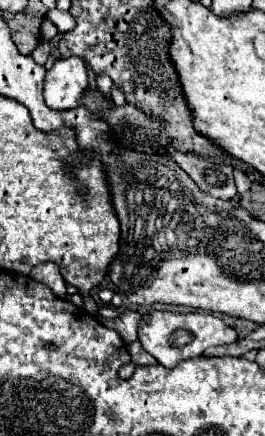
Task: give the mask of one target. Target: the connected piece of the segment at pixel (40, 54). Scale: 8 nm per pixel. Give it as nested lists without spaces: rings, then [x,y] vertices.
[[[41,39],[40,43],[41,44],[38,45],[38,47],[34,50],[31,56],[33,57],[36,63],[44,66],[48,59],[48,56],[50,55],[50,52],[46,52],[50,51],[50,45],[42,44],[42,43],[49,43],[48,41],[44,41],[44,39]]]

